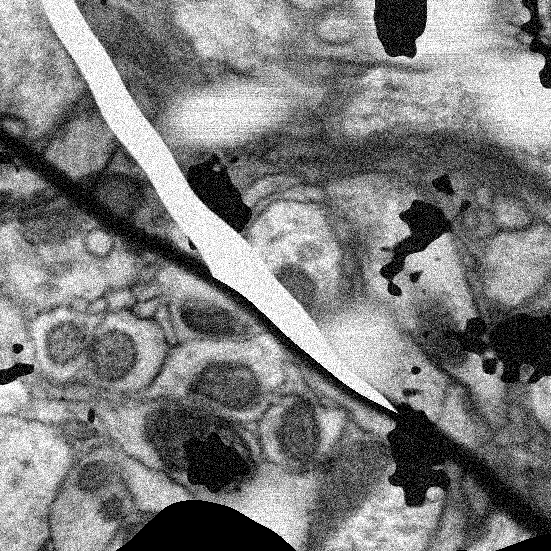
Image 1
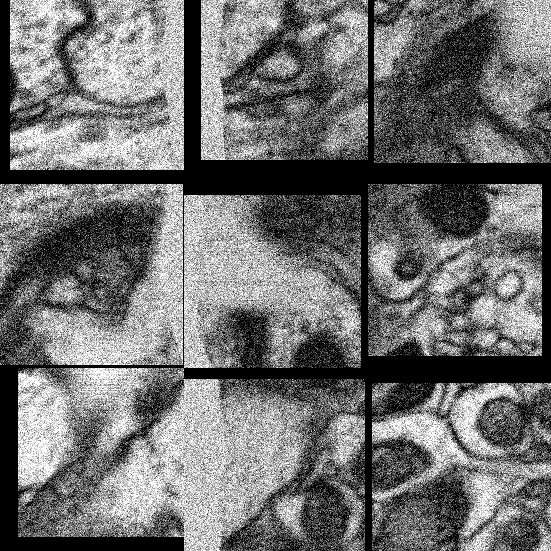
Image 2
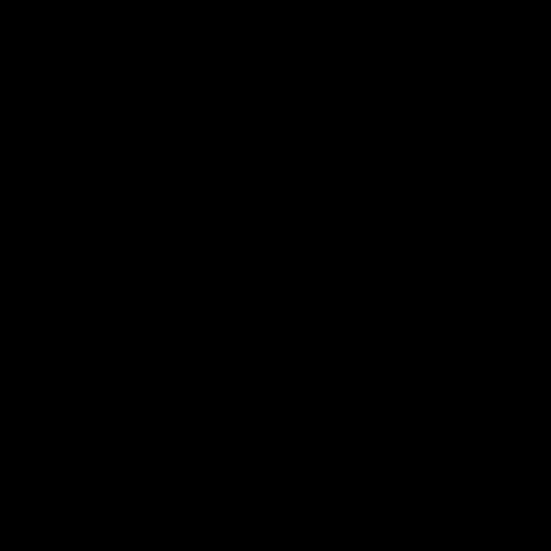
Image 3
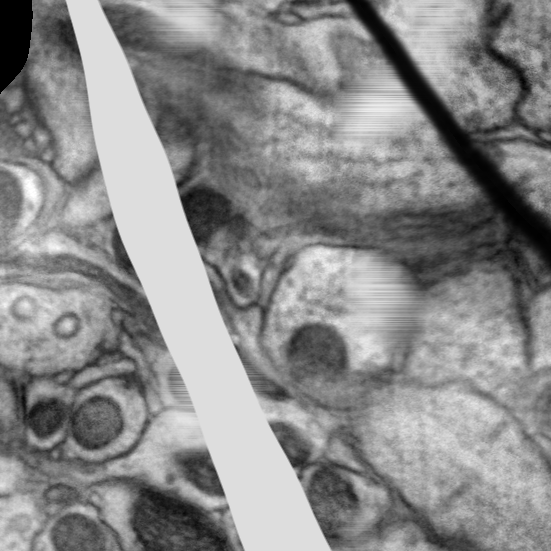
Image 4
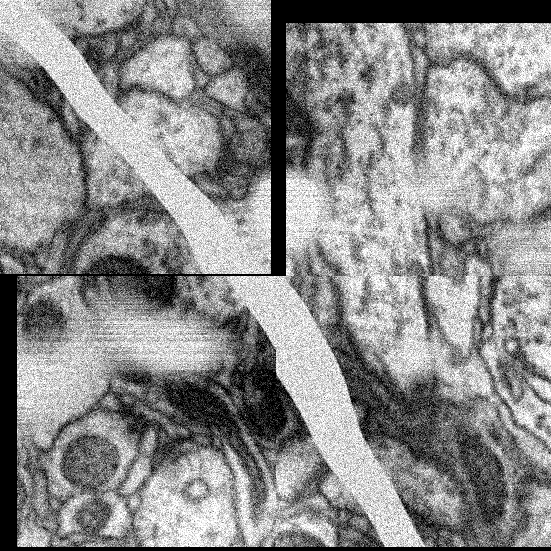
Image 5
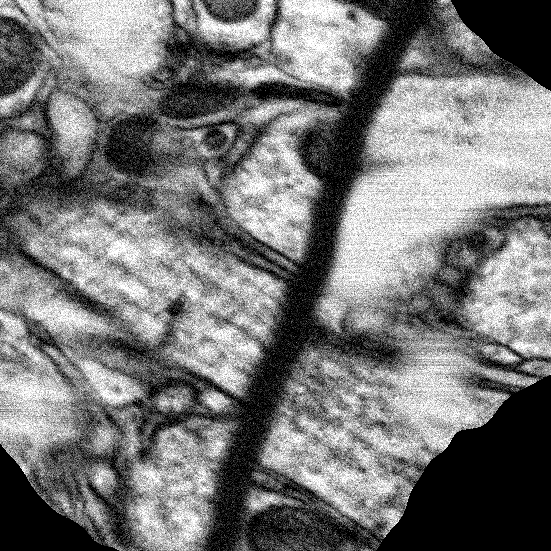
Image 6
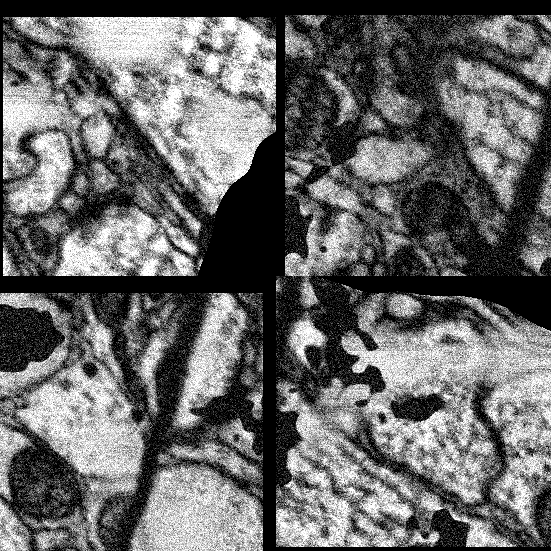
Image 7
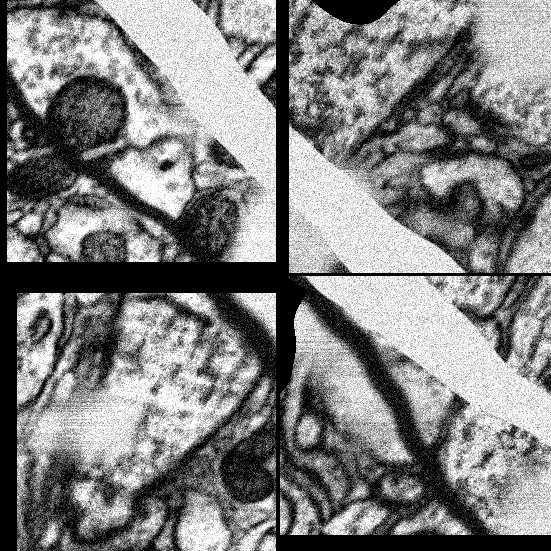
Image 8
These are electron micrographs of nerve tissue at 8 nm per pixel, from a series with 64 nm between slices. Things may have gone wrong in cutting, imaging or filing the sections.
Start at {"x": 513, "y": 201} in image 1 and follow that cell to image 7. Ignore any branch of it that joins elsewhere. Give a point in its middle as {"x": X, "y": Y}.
{"x": 97, "y": 134}

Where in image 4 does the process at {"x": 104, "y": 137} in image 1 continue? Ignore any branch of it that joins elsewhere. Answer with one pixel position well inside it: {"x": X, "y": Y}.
{"x": 99, "y": 196}

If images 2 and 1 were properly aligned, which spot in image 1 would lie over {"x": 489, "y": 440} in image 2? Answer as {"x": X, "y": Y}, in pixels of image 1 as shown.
{"x": 126, "y": 375}

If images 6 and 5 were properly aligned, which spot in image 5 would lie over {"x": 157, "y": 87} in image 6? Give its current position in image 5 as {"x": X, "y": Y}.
{"x": 215, "y": 437}

